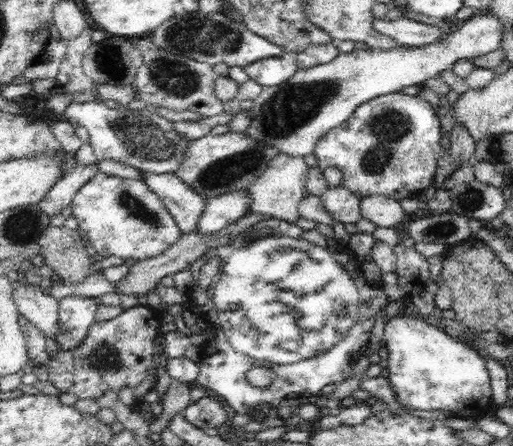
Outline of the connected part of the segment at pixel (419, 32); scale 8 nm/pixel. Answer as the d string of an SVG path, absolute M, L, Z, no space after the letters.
M400 17L394 21L374 19L372 28L378 34L394 39L402 46L424 47L442 40L446 34L434 25L418 23L410 18Z

